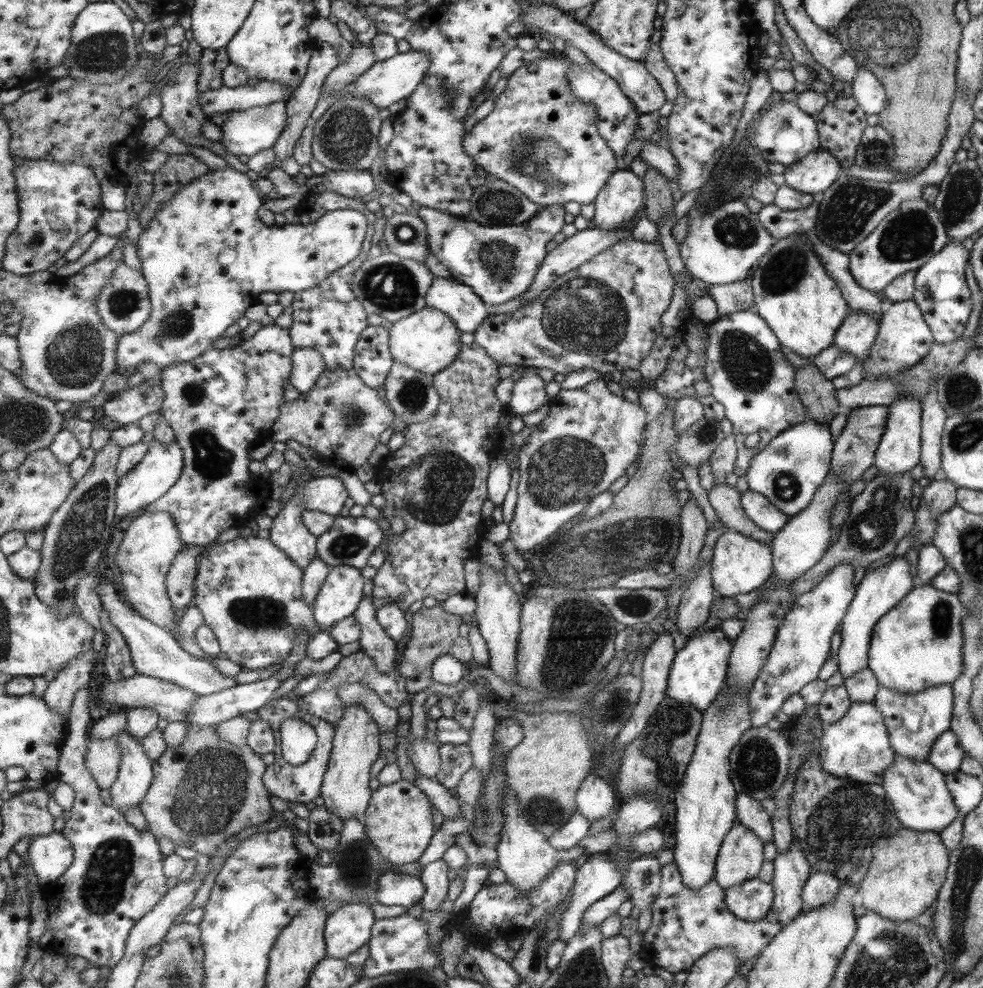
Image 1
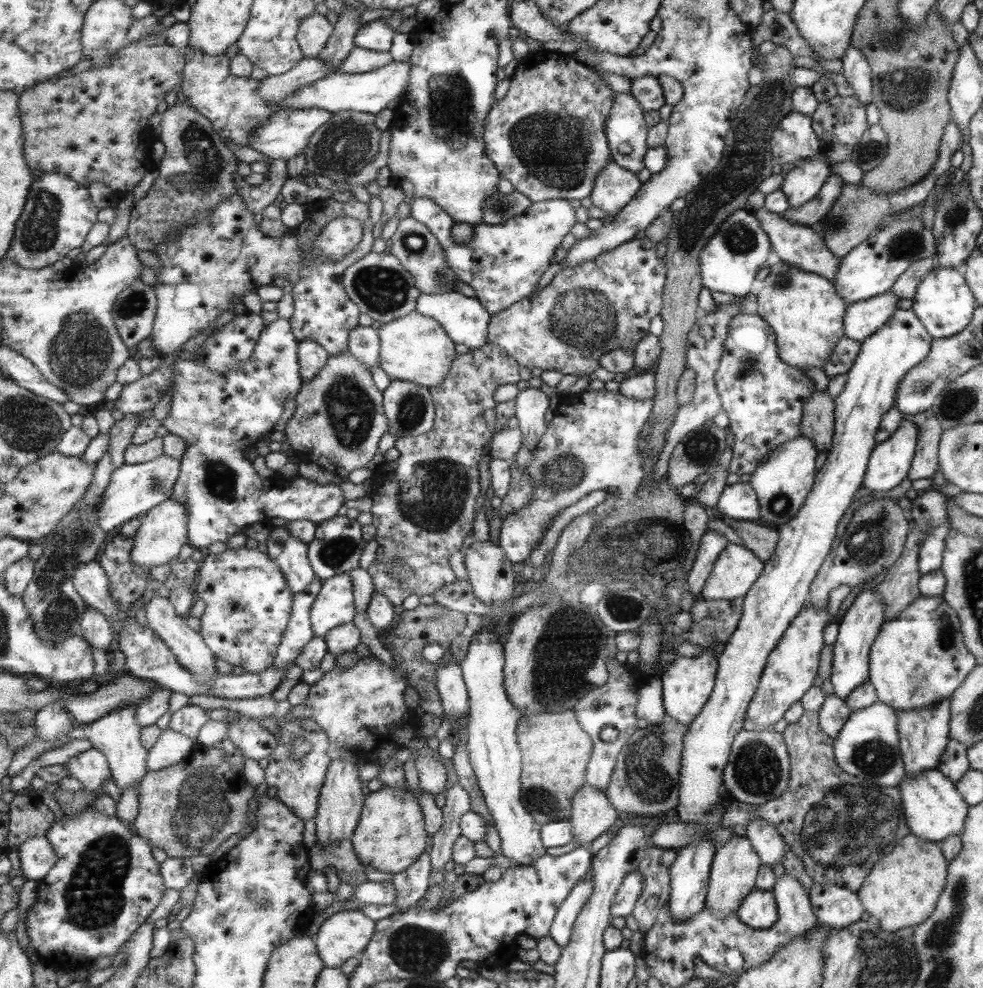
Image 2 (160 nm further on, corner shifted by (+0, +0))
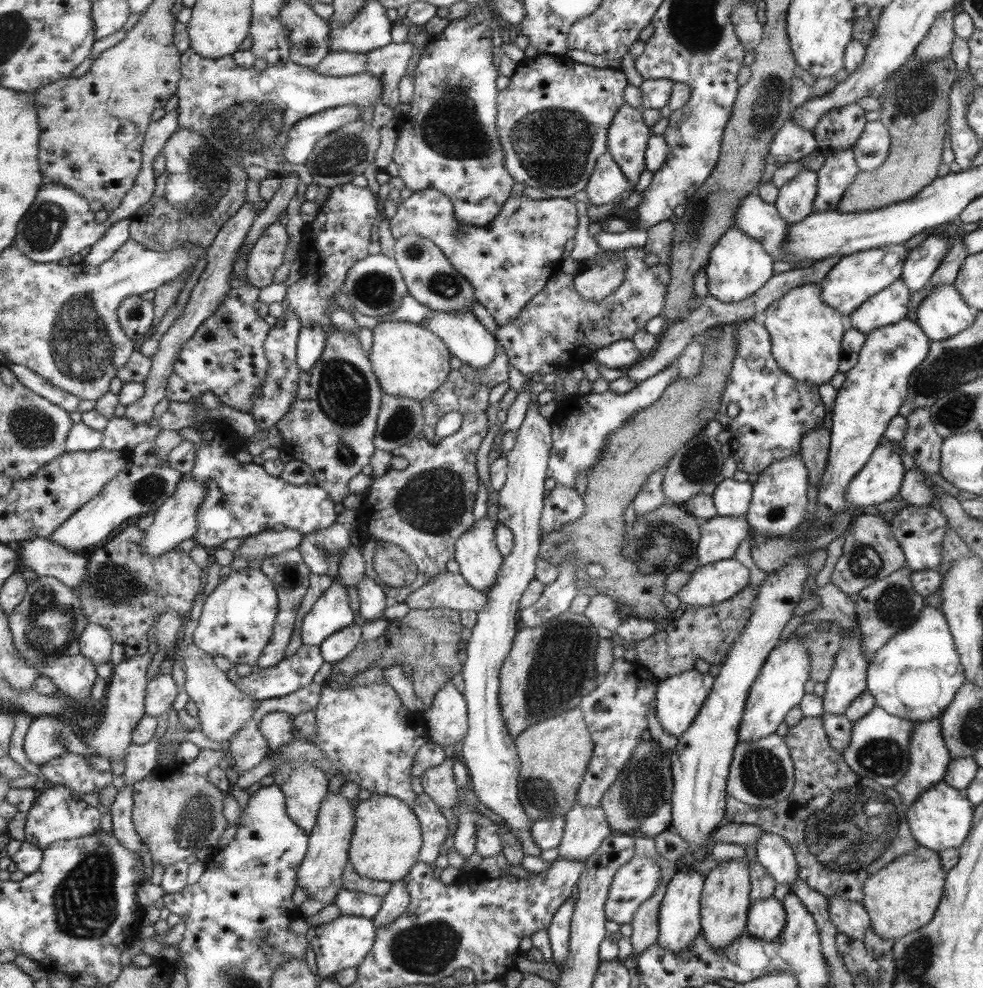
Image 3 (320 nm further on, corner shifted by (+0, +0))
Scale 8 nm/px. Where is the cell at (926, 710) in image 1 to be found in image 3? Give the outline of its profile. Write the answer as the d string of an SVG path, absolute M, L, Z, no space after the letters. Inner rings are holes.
M938 718L914 721L914 730L910 736L909 760L907 772L892 786L899 794L900 801L907 807L914 804L922 792L944 780L950 758L943 735L940 733Z

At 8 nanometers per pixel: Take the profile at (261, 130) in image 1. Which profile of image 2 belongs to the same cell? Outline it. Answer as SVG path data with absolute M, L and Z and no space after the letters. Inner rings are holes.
M283 108L274 114L261 129L253 131L255 135L251 137L251 147L274 160L292 160L306 151L313 136L321 127L328 125L332 118L334 118L334 113L323 108L307 108L305 110Z

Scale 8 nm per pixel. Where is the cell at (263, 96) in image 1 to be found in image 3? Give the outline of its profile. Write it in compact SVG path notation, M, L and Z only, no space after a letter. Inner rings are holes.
M330 52L315 72L325 76L354 76L367 73L369 53Z

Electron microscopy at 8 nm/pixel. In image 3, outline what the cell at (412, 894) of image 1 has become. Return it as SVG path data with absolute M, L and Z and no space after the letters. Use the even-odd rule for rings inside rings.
M345 888L337 895L334 904L345 916L373 919L381 910L384 899L376 894L357 892Z

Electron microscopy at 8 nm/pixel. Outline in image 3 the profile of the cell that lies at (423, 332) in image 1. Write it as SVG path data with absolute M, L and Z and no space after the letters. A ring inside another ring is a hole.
M412 322L378 323L373 328L373 345L370 350L372 367L389 396L410 396L419 402L432 397L445 384L451 374L451 351L428 328Z

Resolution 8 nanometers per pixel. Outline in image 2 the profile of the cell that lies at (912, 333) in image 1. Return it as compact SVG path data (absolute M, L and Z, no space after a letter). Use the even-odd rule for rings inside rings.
M896 309L896 312L892 314L890 320L886 322L885 325L881 326L880 329L877 329L871 337L865 338L864 341L860 342L860 349L851 365L851 368L845 373L845 384L843 390L838 394L836 398L832 401L835 403L835 409L833 409L833 429L832 434L832 448L828 450L826 459L823 462L823 466L817 471L816 480L813 482L813 487L811 492L808 494L807 500L805 500L804 505L801 506L801 509L797 512L796 517L791 519L791 521L786 522L783 526L776 528L777 531L777 547L775 552L773 552L772 558L764 563L764 570L760 572L760 576L757 577L757 580L752 584L751 588L748 590L748 593L741 598L742 602L742 612L741 619L735 630L732 632L732 635L729 637L729 640L724 644L724 648L721 654L717 658L717 668L714 685L712 688L712 693L709 695L708 701L705 702L704 708L700 710L700 713L697 714L694 721L689 724L684 734L684 744L683 744L683 754L681 756L680 763L680 790L679 790L679 802L677 806L673 809L672 814L670 815L676 821L681 821L682 823L691 823L696 820L696 818L702 818L704 814L708 814L720 800L722 800L722 795L724 795L724 786L723 778L725 765L728 764L729 751L732 750L732 742L735 739L737 733L743 728L744 717L747 713L748 704L752 701L752 696L756 692L757 685L759 684L761 673L764 670L764 666L768 662L769 653L776 648L776 645L779 644L780 638L784 636L784 630L796 619L797 615L800 614L800 611L804 608L803 602L805 596L807 596L808 589L812 584L812 580L816 576L816 572L824 562L824 558L829 555L830 545L832 544L833 539L837 534L842 530L843 522L847 518L850 512L850 505L853 501L853 495L857 493L859 487L862 486L864 482L865 471L868 467L868 460L871 455L872 449L877 445L876 437L877 432L880 426L884 414L888 412L890 408L894 407L896 404L896 388L904 374L908 372L909 369L913 369L914 366L919 365L921 361L925 360L925 357L928 356L929 349L932 346L932 335L930 335L923 325L920 322L920 319L916 317L916 314L911 309Z

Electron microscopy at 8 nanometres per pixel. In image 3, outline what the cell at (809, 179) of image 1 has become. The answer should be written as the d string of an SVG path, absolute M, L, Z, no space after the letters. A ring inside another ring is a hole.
M803 169L789 182L778 188L774 206L777 214L788 225L803 221L813 212L813 201L816 198L816 174L810 169Z

